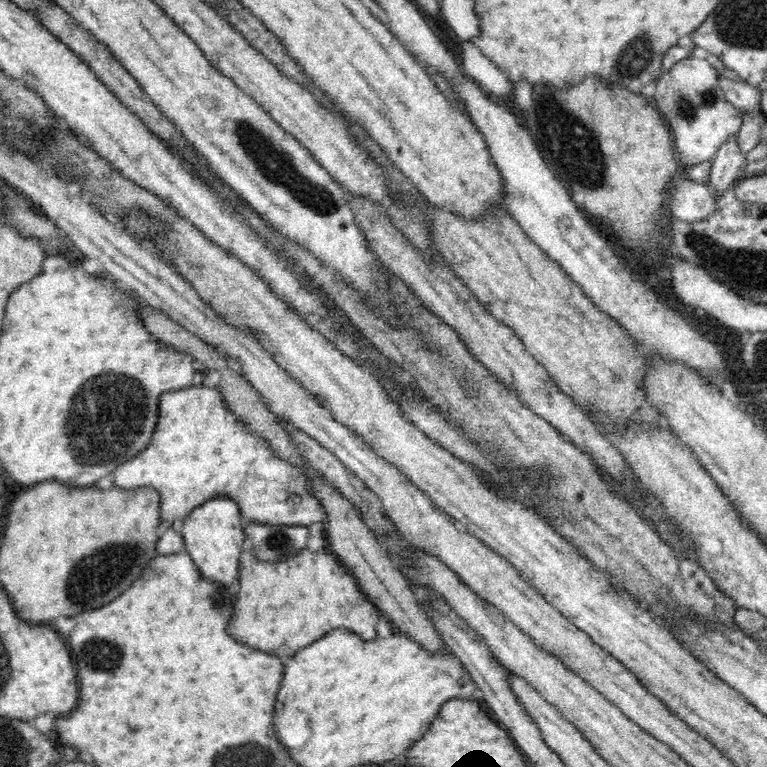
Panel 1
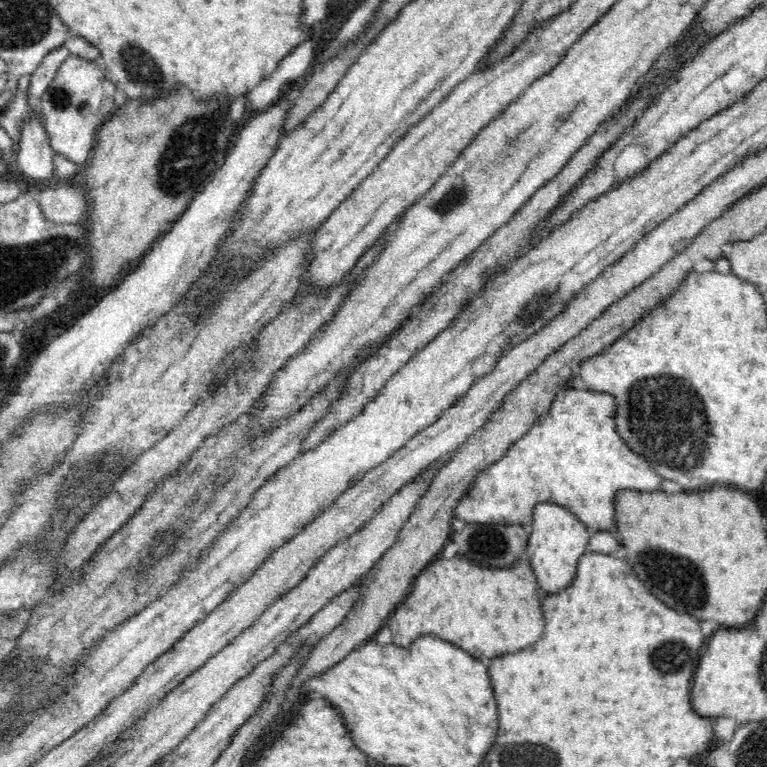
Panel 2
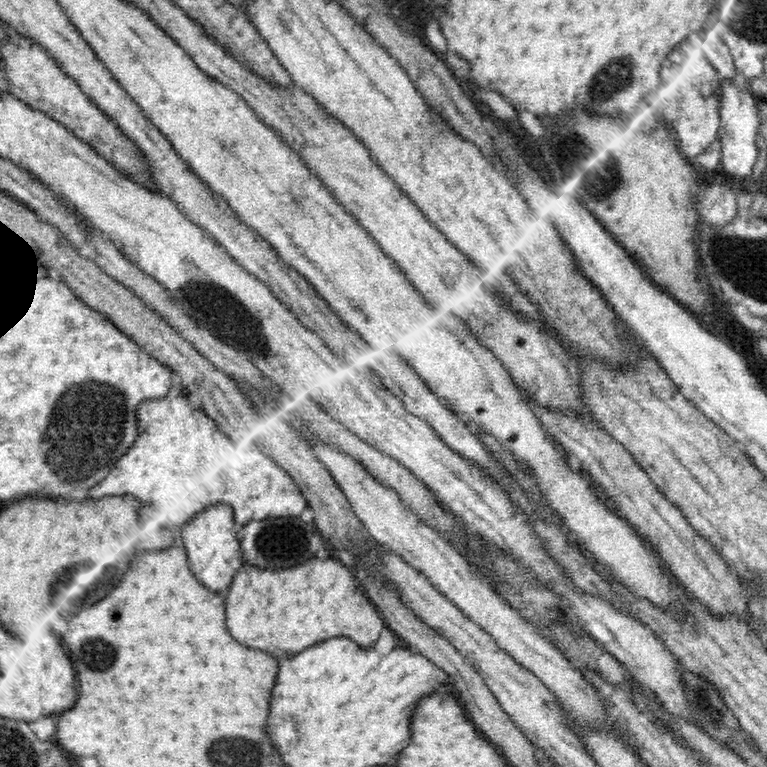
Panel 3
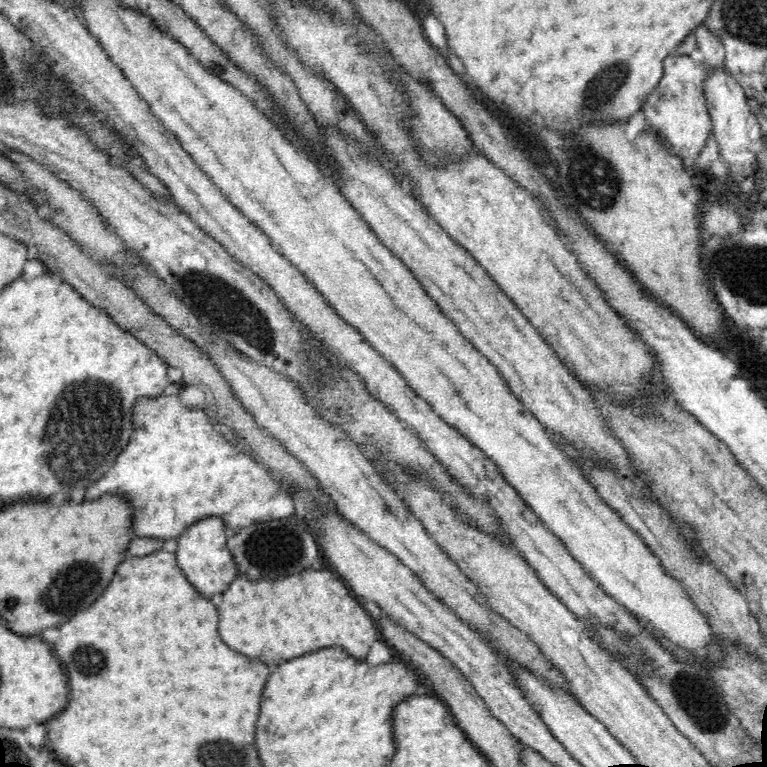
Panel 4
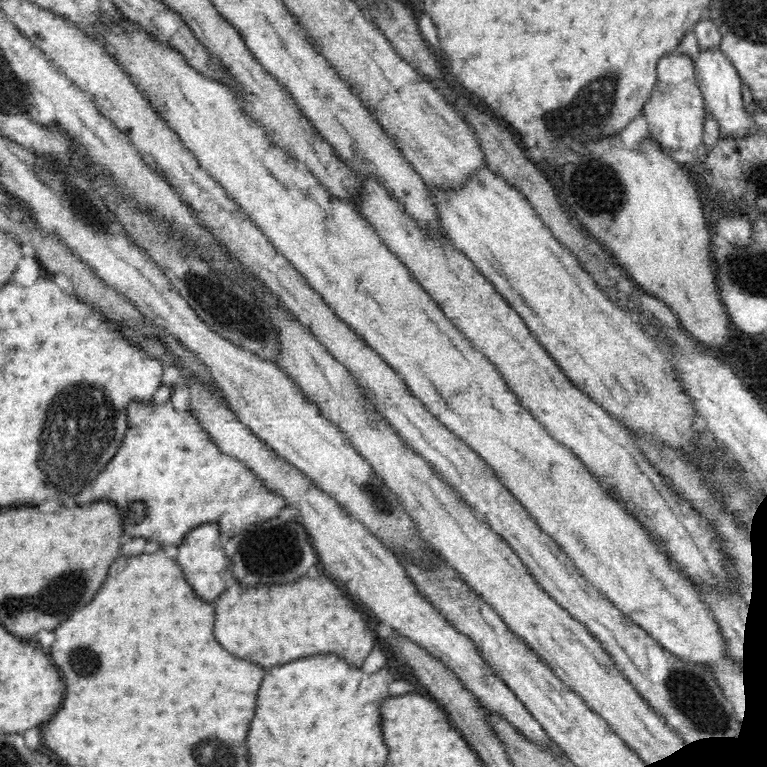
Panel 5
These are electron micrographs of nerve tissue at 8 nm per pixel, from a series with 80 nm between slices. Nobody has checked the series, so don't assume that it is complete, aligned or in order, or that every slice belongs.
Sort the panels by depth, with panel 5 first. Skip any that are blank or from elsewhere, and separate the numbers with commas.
5, 4, 3, 2, 1

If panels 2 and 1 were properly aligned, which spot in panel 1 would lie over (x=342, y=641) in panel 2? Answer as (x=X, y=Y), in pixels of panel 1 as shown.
(x=424, y=641)

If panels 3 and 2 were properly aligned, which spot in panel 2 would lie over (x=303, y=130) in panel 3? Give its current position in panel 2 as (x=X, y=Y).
(x=458, y=125)

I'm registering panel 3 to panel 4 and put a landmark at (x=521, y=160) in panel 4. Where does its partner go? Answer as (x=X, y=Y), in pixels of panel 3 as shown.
(x=516, y=165)

